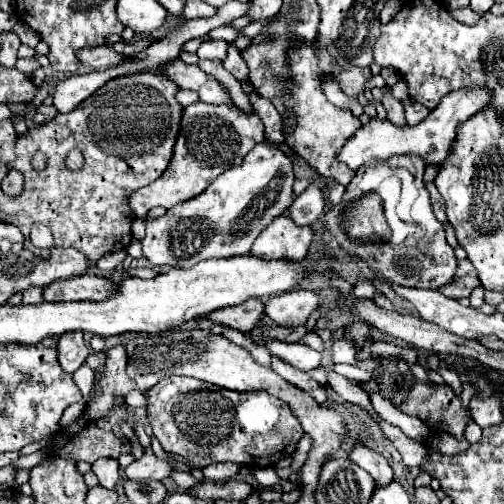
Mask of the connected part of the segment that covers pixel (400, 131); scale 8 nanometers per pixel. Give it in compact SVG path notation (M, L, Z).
M460 90L454 94L448 94L446 98L442 98L442 102L430 110L430 114L416 126L396 126L390 120L380 120L380 118L370 118L366 124L360 126L360 130L356 130L352 134L352 138L346 140L346 144L342 146L342 150L338 152L336 160L344 162L348 168L358 170L362 164L370 162L372 158L380 158L386 160L390 156L396 154L414 154L420 156L426 164L440 164L446 160L446 154L452 146L452 140L456 138L456 128L466 122L470 116L474 116L476 112L480 112L490 100L490 92L486 90Z

